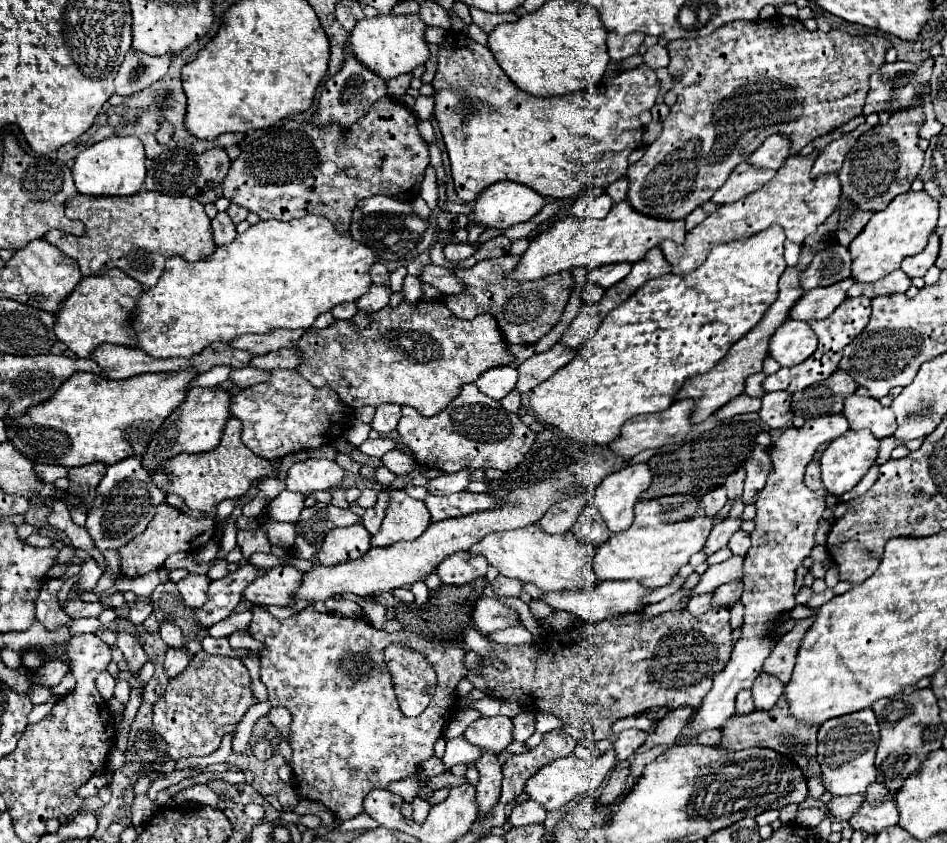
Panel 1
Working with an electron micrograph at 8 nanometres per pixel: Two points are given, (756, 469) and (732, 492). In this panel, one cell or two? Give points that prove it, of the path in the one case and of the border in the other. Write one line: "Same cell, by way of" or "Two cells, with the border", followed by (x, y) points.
Two cells, with the border (740, 499), (740, 497), (742, 496), (742, 491), (744, 490), (744, 481), (746, 478), (746, 472), (744, 471), (744, 467)

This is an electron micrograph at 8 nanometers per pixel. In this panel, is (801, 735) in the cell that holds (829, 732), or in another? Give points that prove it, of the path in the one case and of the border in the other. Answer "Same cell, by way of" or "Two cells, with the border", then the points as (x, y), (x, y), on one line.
Two cells, with the border (820, 727), (817, 736), (817, 760), (821, 765), (823, 784), (825, 784), (825, 788), (827, 788), (828, 791)

